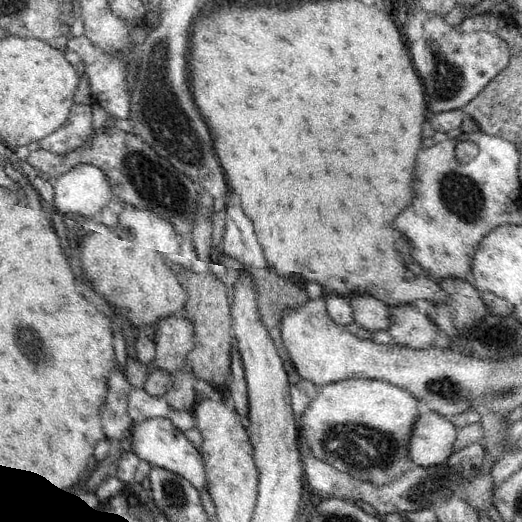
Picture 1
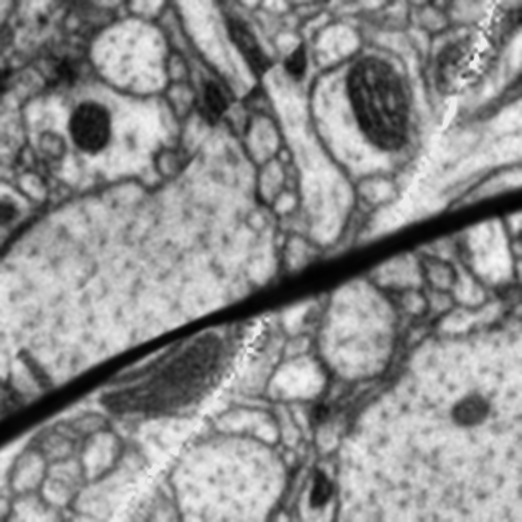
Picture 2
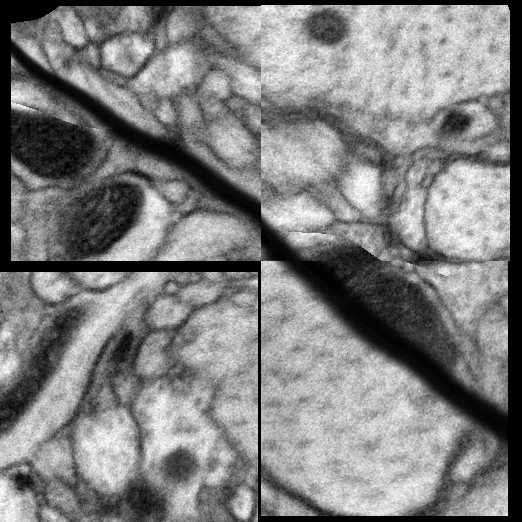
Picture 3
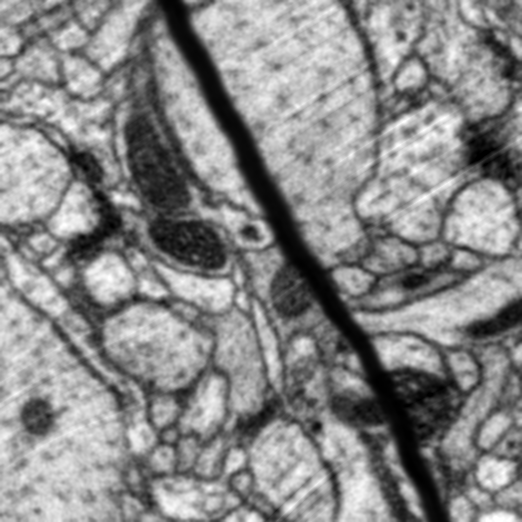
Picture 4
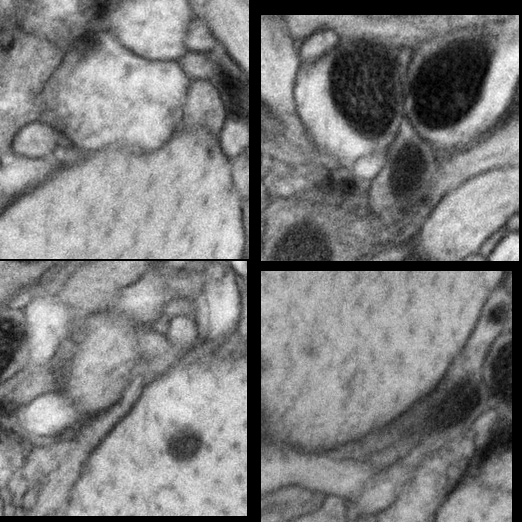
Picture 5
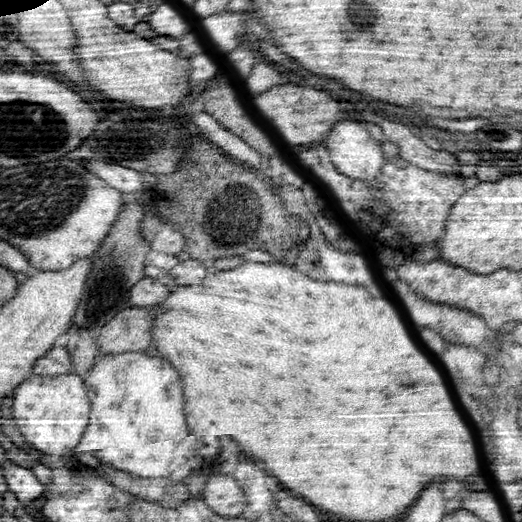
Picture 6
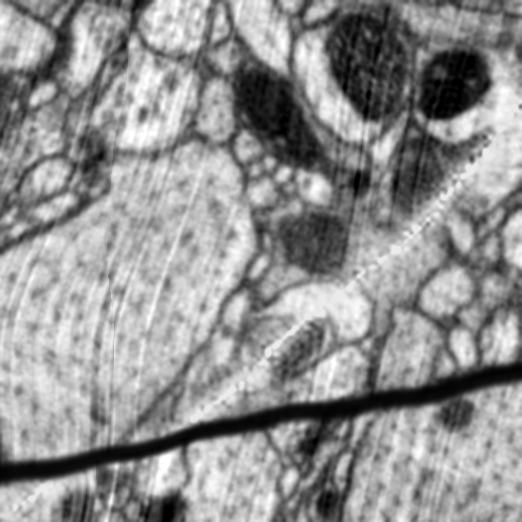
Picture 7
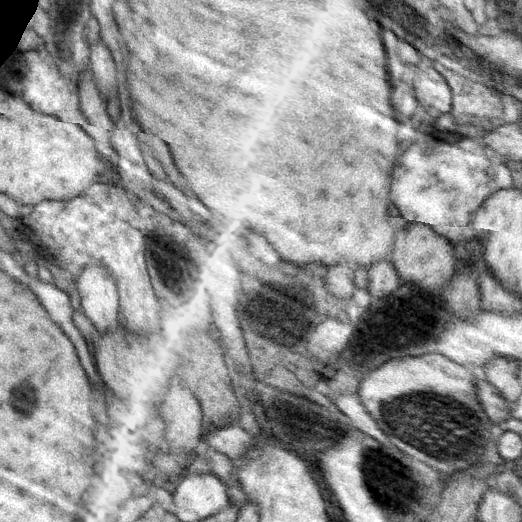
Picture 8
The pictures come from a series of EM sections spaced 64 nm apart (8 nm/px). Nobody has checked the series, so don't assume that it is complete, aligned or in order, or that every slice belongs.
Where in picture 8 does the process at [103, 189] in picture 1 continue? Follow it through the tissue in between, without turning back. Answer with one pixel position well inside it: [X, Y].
[97, 294]

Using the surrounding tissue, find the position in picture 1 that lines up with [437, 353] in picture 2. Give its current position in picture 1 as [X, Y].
[92, 343]

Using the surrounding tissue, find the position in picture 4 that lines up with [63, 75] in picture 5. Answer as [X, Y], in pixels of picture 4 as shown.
[454, 126]

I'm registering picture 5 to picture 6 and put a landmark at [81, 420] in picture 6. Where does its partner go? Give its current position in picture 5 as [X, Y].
[143, 50]

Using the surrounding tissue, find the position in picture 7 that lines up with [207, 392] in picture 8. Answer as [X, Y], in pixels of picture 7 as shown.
[421, 268]

